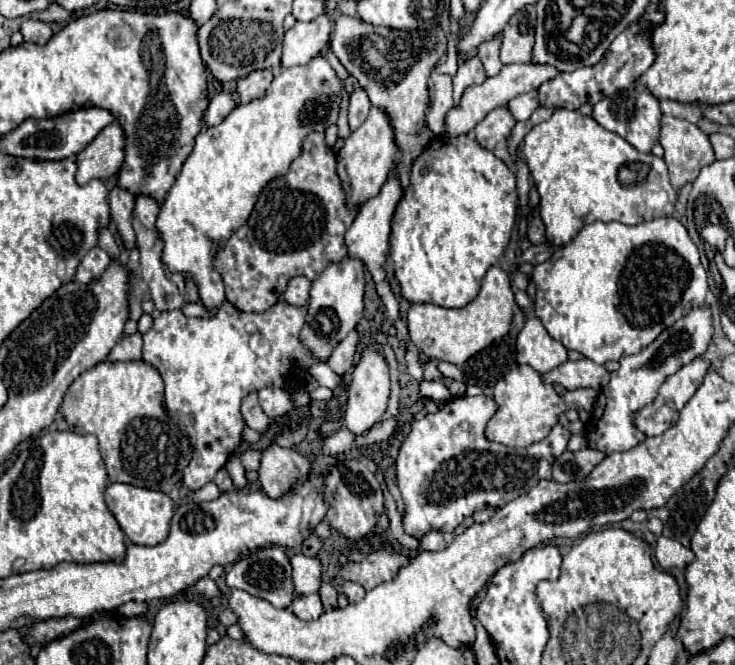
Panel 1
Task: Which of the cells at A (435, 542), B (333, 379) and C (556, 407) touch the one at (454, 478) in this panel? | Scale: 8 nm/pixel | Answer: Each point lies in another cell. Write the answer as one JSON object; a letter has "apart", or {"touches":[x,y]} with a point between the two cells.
{"A":{"touches":[438,530]},"B":"apart","C":{"touches":[505,444]}}

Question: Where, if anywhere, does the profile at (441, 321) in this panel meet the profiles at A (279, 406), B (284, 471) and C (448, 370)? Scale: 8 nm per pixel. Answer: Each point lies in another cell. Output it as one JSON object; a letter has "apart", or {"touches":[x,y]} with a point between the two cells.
{"A":"apart","B":"apart","C":{"touches":[447,362]}}

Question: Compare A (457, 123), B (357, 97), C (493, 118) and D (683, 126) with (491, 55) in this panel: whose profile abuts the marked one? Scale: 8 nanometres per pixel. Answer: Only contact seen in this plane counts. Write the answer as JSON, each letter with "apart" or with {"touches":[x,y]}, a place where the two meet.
{"A":{"touches":[496,75]},"B":"apart","C":"apart","D":"apart"}

